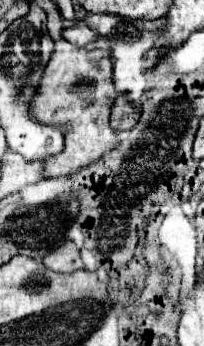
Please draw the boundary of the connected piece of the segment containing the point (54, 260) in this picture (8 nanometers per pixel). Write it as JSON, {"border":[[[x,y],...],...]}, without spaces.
{"border":[[[64,241],[58,249],[48,253],[44,257],[44,265],[50,267],[52,271],[60,271],[60,273],[72,273],[72,271],[84,267],[82,259],[80,259],[80,251],[74,245],[74,241]]]}

